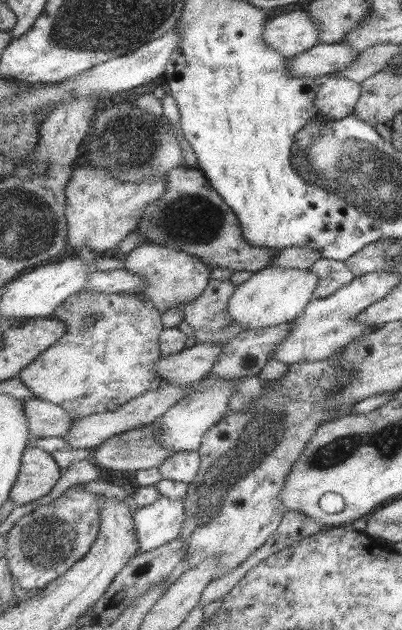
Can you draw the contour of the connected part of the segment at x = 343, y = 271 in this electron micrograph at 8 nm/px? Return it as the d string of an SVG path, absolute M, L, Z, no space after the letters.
M320 259L309 271L320 275L316 299L334 295L357 278L356 274L348 268L346 262L335 261L334 259Z

